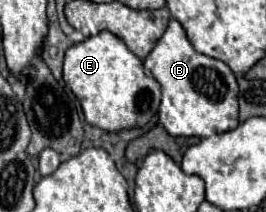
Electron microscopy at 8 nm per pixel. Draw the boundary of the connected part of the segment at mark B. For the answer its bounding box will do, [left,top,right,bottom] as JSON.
[144,19,238,137]

